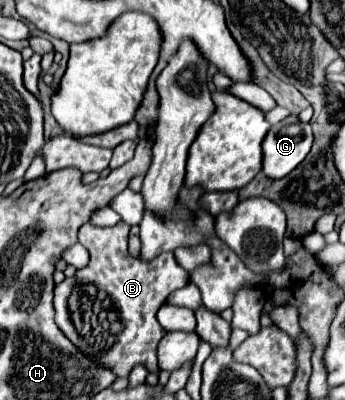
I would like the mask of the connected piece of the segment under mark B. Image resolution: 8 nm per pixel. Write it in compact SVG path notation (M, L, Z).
M123 221L113 227L85 223L79 229L79 243L89 249L91 261L75 273L75 283L89 283L93 295L73 311L73 277L55 285L57 327L79 351L89 355L99 367L113 371L117 377L127 377L137 365L143 365L149 373L159 373L155 351L167 331L157 321L157 311L171 291L189 283L189 273L177 265L173 253L161 253L151 263L139 261L127 251L127 237L129 225Z

